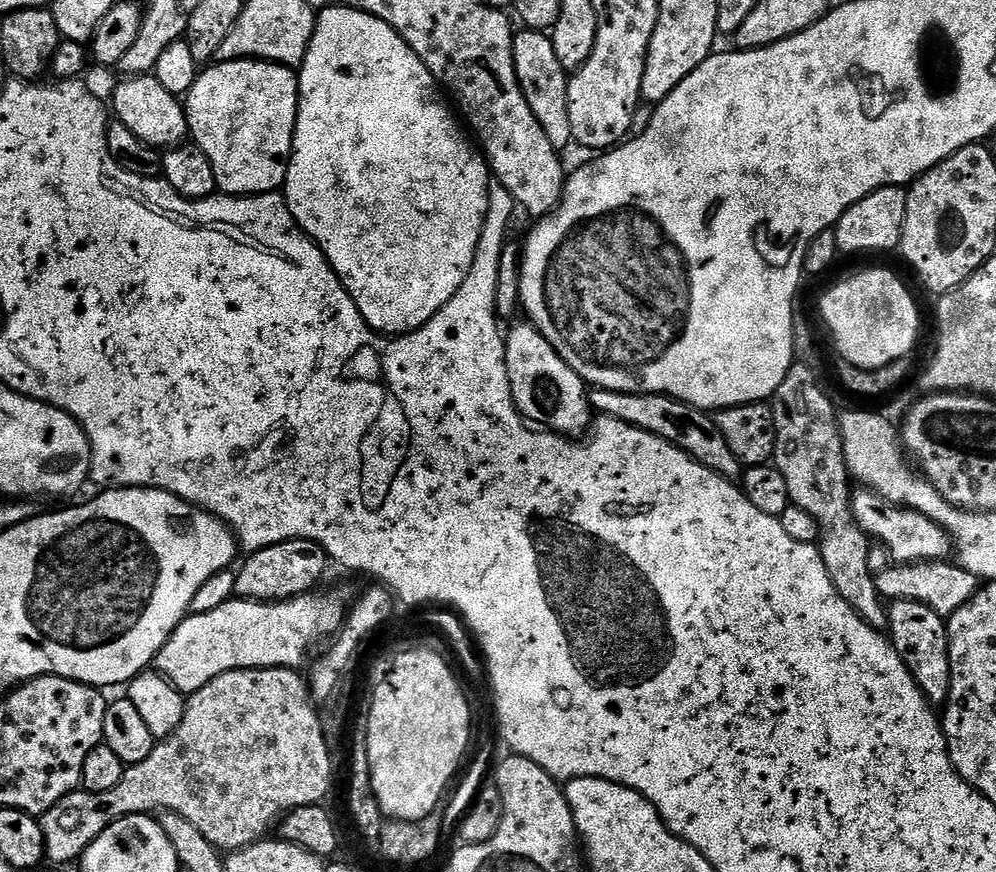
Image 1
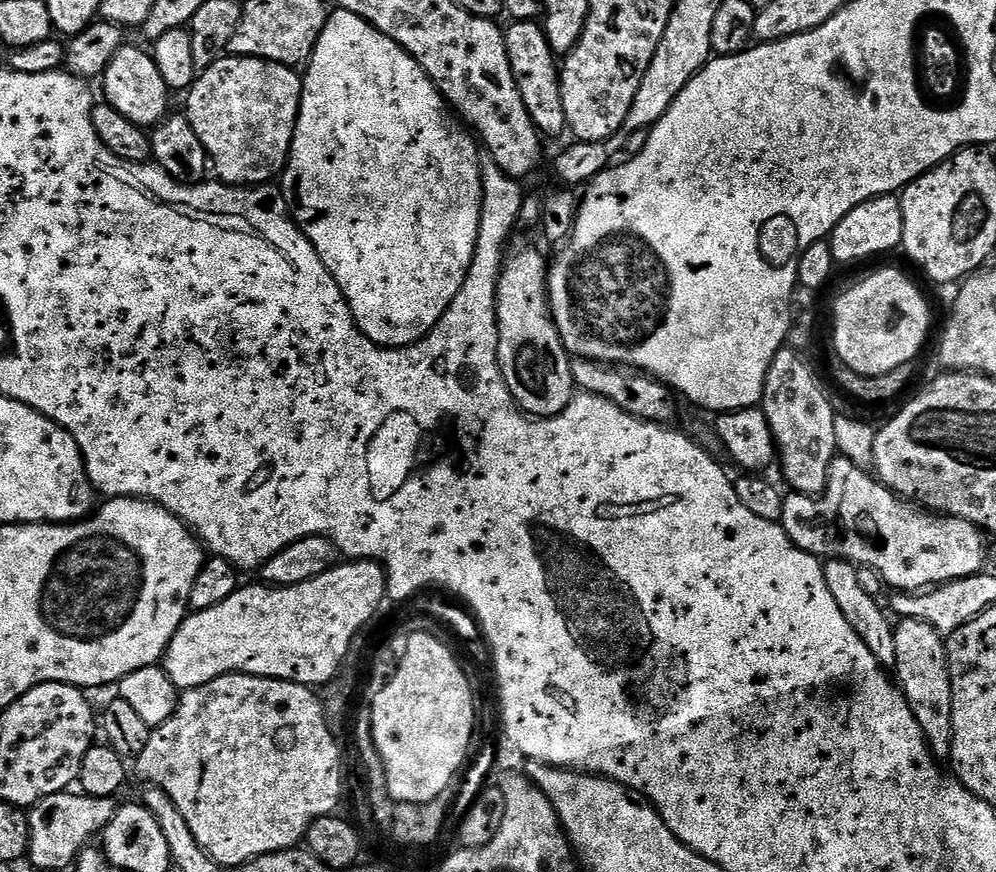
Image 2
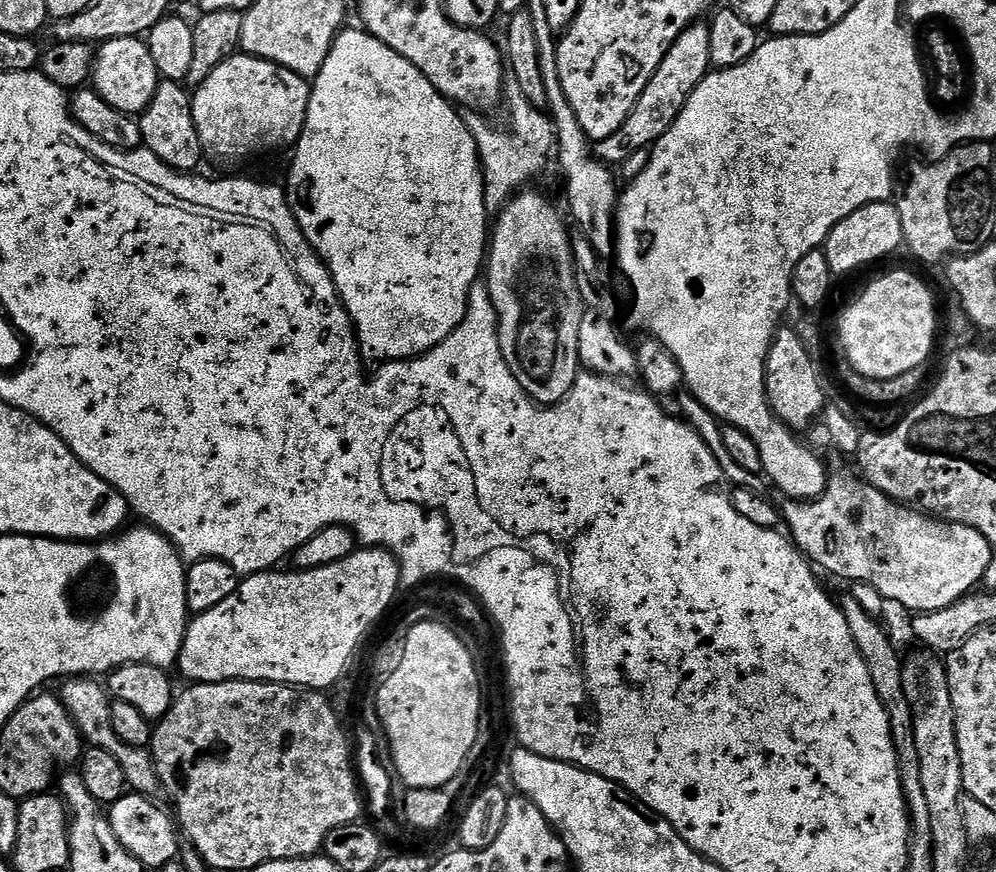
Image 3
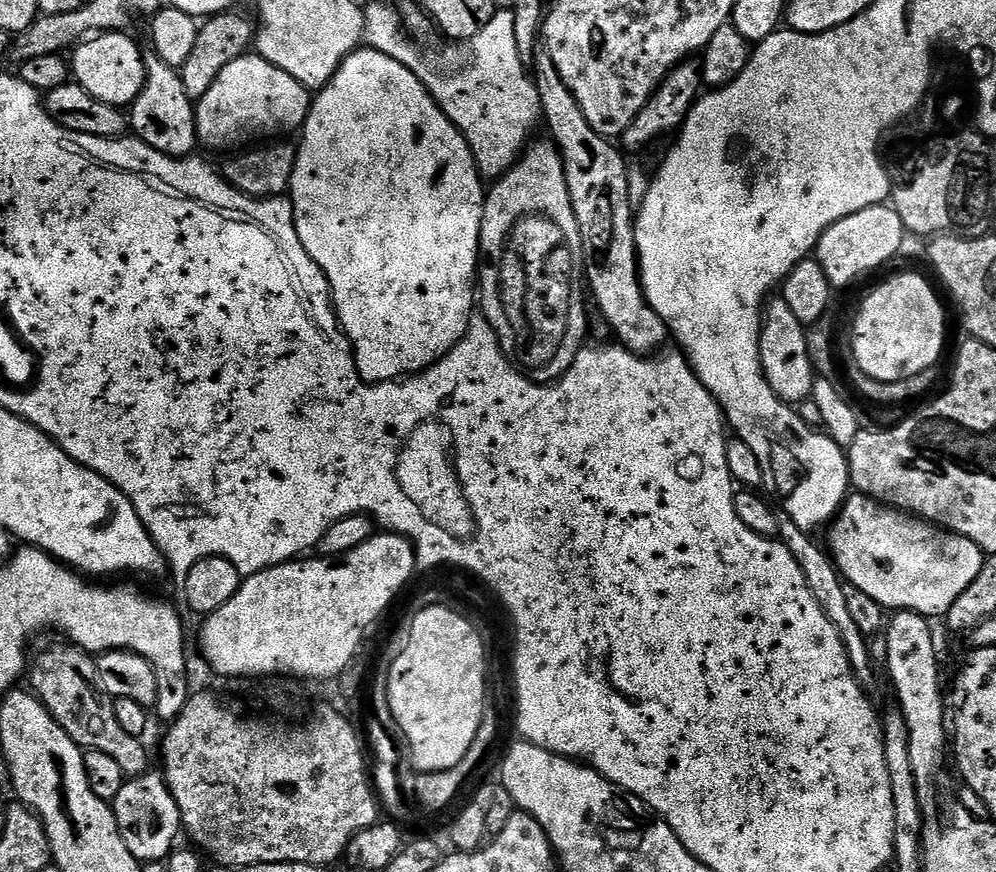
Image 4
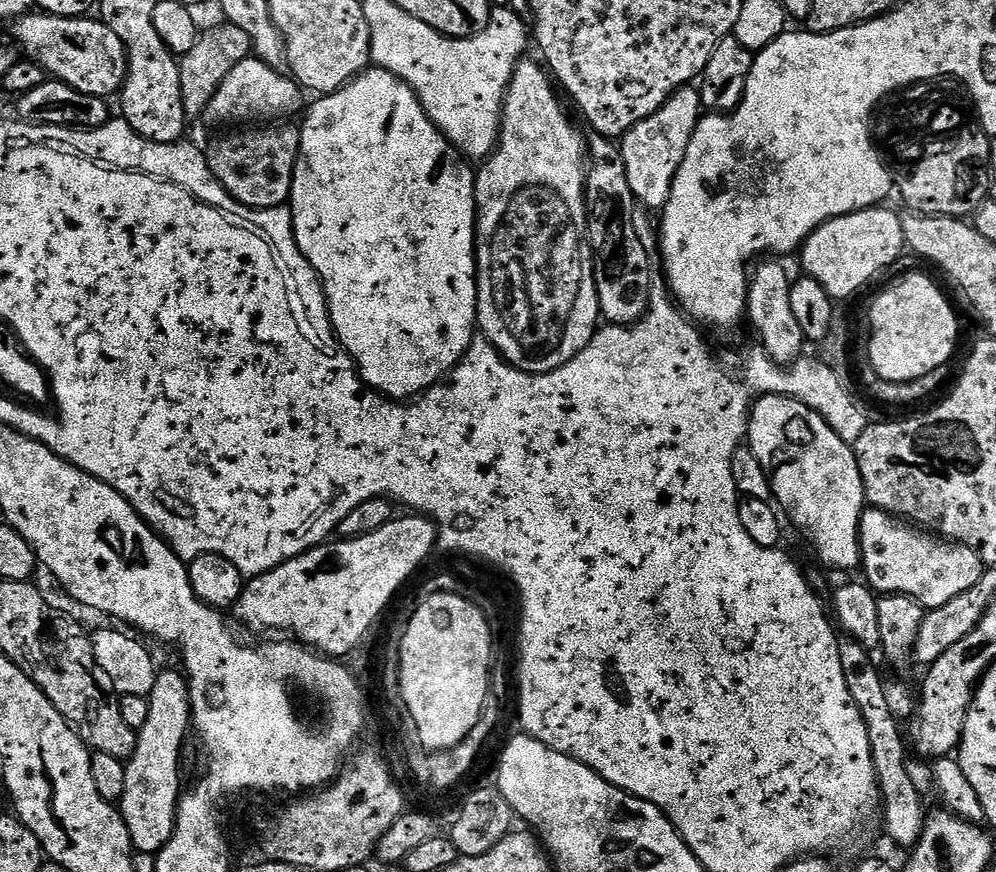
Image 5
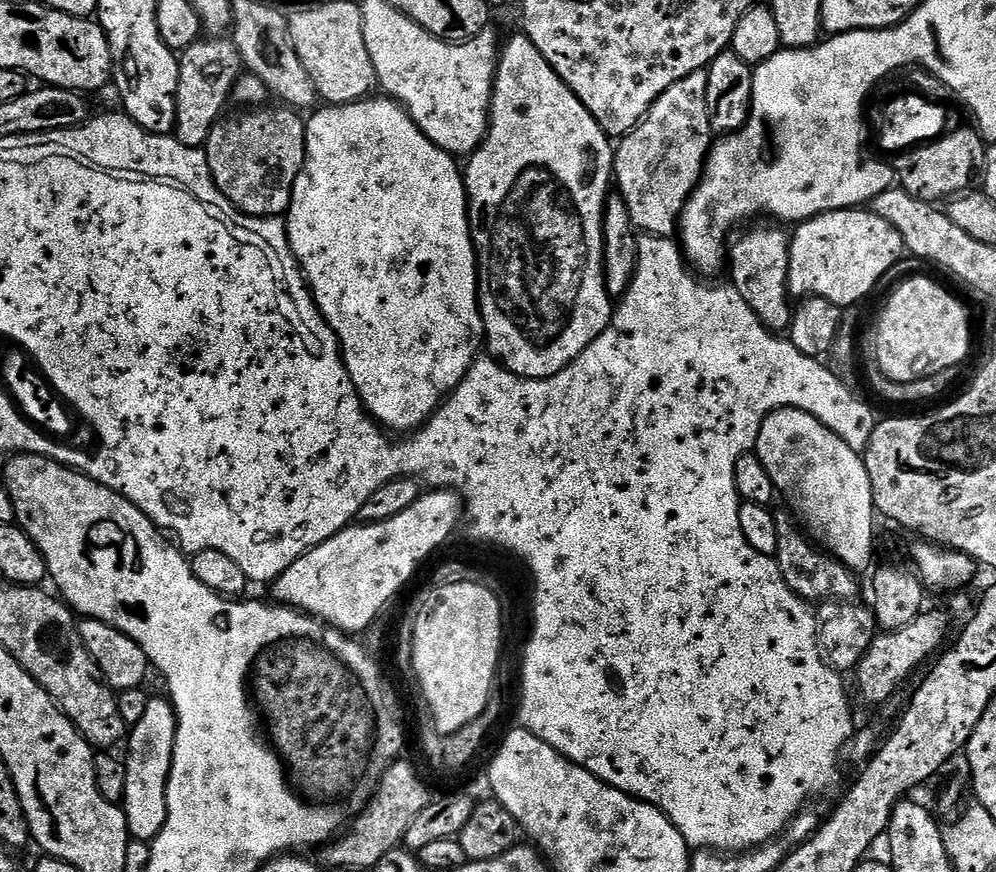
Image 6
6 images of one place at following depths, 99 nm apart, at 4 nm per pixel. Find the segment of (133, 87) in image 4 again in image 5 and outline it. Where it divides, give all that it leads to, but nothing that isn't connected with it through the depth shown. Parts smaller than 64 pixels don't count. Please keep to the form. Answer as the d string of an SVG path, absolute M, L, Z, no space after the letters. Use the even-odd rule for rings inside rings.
M29 14L21 16L15 28L16 36L20 39L19 47L26 53L27 59L44 67L51 79L61 80L82 94L105 98L115 97L124 87L128 55L122 46L122 38L118 38L118 34L114 34L114 30L110 30L103 20Z

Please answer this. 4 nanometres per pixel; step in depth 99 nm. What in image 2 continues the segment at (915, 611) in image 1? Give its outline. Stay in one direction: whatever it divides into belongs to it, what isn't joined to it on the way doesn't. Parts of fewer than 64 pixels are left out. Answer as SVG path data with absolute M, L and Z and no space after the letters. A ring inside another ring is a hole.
M901 619L899 623L895 625L894 634L895 679L900 691L908 699L914 718L918 718L918 726L922 726L922 734L932 747L933 756L947 757L951 753L954 738L954 694L950 682L948 645L945 637L926 622Z

